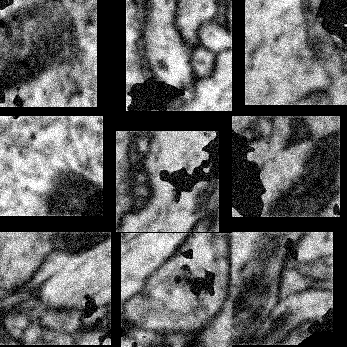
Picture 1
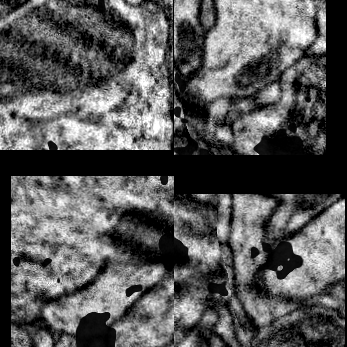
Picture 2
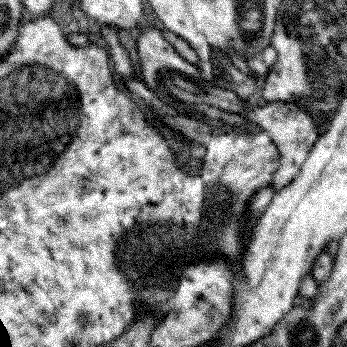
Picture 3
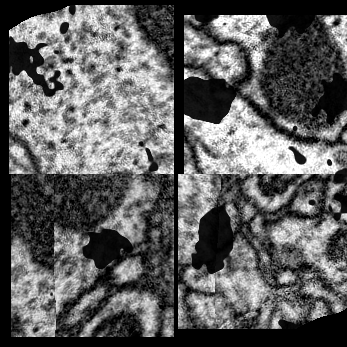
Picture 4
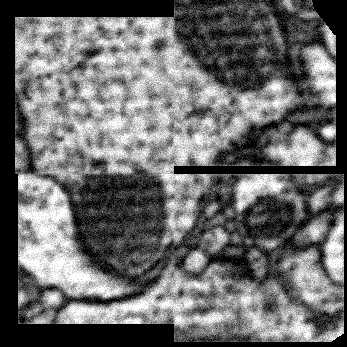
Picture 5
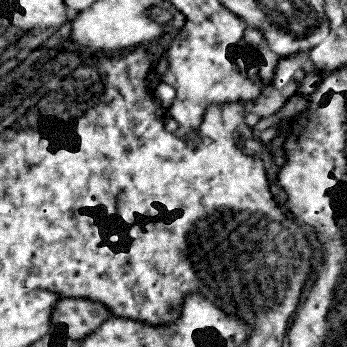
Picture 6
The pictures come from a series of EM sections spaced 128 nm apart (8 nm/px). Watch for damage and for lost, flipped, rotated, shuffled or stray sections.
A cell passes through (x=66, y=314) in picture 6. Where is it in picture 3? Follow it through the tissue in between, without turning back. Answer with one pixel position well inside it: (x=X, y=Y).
(x=200, y=300)

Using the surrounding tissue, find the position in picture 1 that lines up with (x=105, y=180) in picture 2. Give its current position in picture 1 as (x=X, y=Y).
(x=59, y=151)

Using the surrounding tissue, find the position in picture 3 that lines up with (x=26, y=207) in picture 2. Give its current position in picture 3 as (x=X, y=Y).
(x=27, y=265)

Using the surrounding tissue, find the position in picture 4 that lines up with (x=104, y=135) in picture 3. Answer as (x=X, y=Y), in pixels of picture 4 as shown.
(x=69, y=256)

